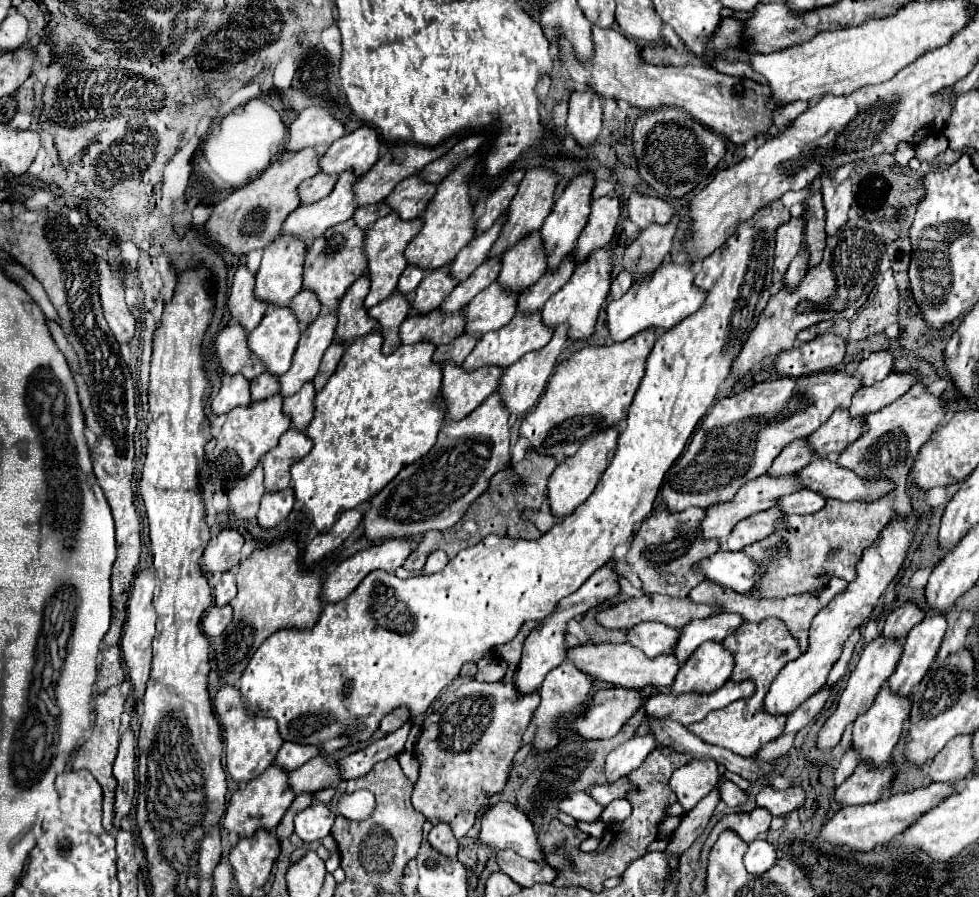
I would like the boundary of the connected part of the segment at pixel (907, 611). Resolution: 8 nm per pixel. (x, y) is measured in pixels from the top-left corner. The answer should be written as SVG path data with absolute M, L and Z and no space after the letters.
M905 601L899 609L893 609L893 613L887 617L883 631L887 637L905 639L907 633L911 631L911 627L915 623L921 623L923 617L925 617L925 613L913 601Z

